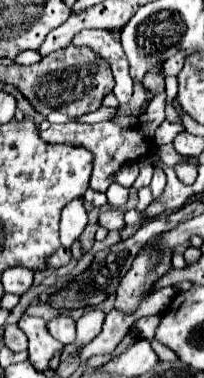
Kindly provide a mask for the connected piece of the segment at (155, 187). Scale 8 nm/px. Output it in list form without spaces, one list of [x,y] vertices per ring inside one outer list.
[[[154,168],[154,178],[152,178],[152,184],[150,184],[150,190],[152,190],[152,196],[154,200],[160,200],[162,194],[164,194],[164,186],[166,186],[166,176],[160,168]]]

